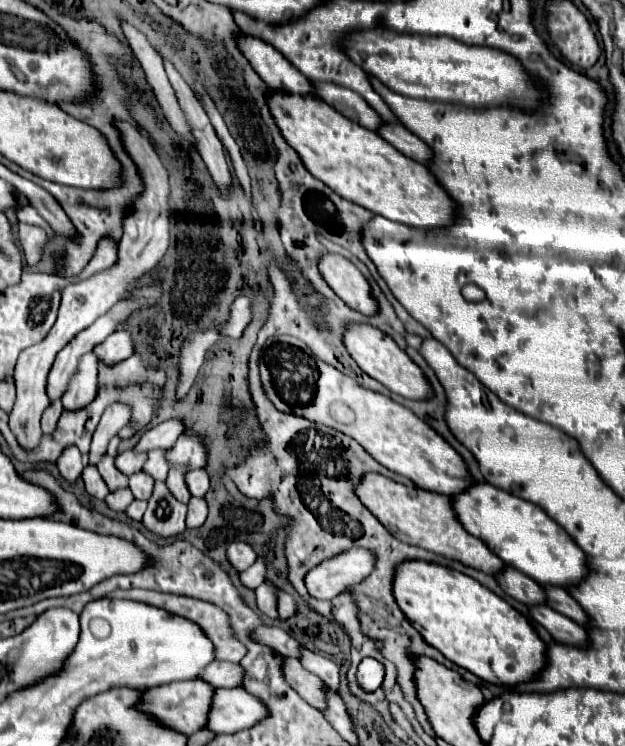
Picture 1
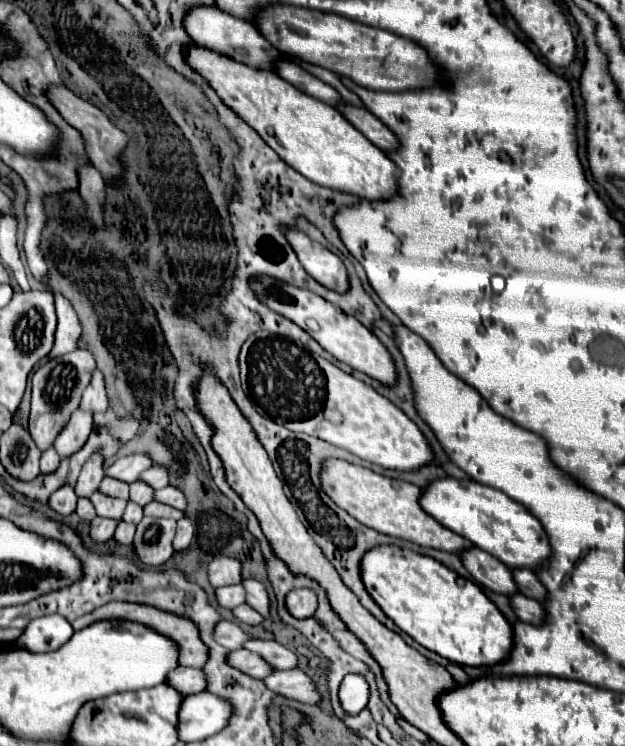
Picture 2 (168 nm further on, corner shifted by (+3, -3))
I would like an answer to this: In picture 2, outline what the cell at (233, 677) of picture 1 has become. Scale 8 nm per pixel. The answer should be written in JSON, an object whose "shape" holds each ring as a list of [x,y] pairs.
{"shape":[[[177,667],[177,671],[169,673],[167,685],[177,687],[177,691],[181,691],[181,695],[201,693],[201,691],[205,691],[205,675],[201,669]]]}

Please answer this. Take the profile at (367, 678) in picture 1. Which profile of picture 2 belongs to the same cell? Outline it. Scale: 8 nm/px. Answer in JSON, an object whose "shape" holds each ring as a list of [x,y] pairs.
{"shape":[[[345,675],[339,687],[339,703],[347,715],[357,715],[367,707],[369,685],[361,675]]]}

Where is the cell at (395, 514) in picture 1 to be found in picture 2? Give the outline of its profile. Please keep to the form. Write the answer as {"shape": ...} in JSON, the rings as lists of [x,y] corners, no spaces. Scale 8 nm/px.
{"shape":[[[325,459],[325,467],[321,467],[321,483],[325,487],[325,493],[349,515],[353,515],[359,523],[385,533],[393,535],[399,539],[407,539],[411,543],[423,545],[423,547],[433,547],[439,551],[447,553],[459,553],[465,547],[471,547],[467,539],[461,535],[441,527],[431,515],[427,515],[419,507],[419,497],[421,489],[399,479],[389,479],[383,475],[373,473],[371,469],[341,461],[341,459]]]}

